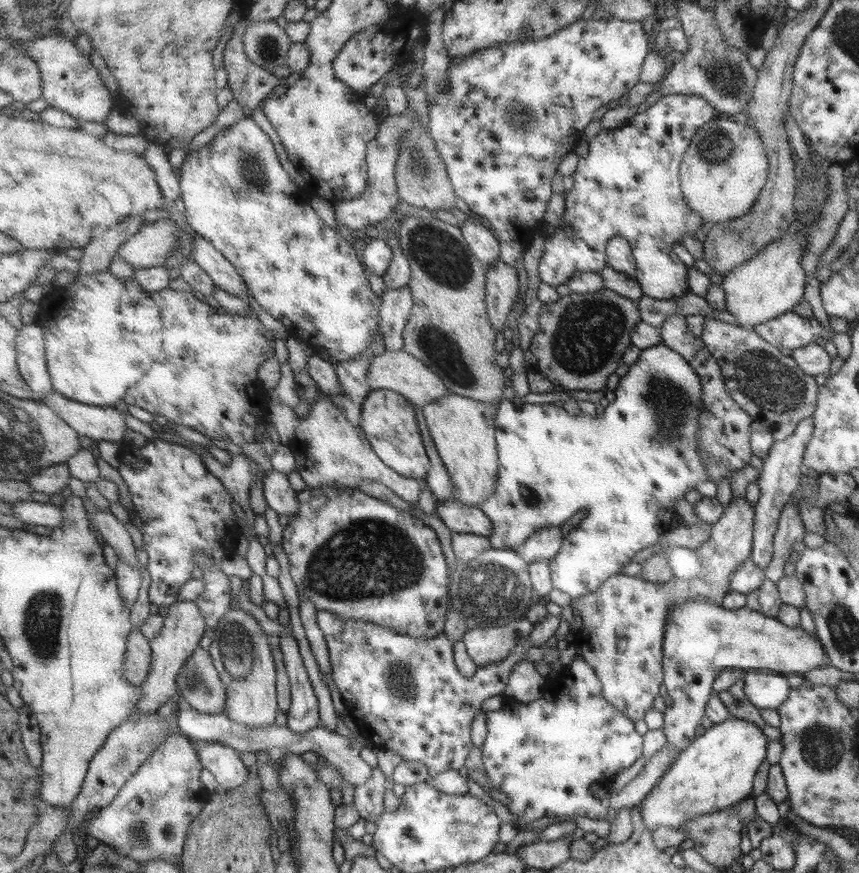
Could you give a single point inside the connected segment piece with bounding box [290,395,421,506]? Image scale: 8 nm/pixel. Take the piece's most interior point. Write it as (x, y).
(331, 452)

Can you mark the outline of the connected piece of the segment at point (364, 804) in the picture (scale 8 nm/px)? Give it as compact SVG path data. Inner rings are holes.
M375 767L372 769L372 775L367 782L354 787L352 804L359 813L359 818L375 824L384 810L383 791L386 790L388 783L383 773Z

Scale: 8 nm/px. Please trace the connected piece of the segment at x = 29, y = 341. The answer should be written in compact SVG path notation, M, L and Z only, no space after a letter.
M33 322L21 329L17 340L20 374L33 390L34 400L41 401L55 391L48 368L45 332Z

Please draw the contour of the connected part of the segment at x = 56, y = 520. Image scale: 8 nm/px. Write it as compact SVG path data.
M22 501L16 503L15 514L25 524L59 528L66 521L62 507L43 502Z

